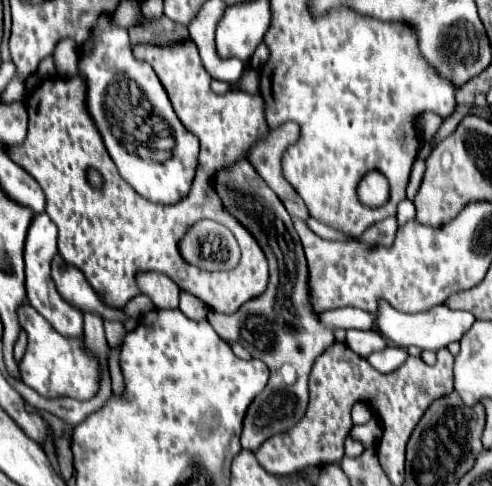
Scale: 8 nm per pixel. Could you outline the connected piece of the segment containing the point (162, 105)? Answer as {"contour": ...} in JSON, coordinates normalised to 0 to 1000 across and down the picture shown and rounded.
{"contour":[[[222,33],[205,37],[197,45],[197,58],[189,62],[193,91],[185,103],[165,99],[161,119],[161,144],[177,156],[177,218],[189,235],[189,247],[205,272],[205,284],[217,300],[222,321],[230,325],[234,342],[242,346],[242,358],[250,370],[291,407],[315,416],[315,420],[360,420],[388,387],[396,346],[400,346],[400,317],[404,317],[404,288],[368,255],[360,243],[335,181],[327,177],[319,152],[299,128],[278,128],[258,62],[234,58],[222,49]]]}

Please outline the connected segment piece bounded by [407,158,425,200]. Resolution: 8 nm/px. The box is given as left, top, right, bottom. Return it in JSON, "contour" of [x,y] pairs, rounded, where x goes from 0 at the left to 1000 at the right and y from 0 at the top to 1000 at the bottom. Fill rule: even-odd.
{"contour":[[[848,325],[843,337],[839,337],[839,350],[835,350],[835,370],[831,370],[831,383],[827,383],[827,407],[839,412],[852,383],[856,383],[856,366],[864,358],[864,329],[860,325]]]}

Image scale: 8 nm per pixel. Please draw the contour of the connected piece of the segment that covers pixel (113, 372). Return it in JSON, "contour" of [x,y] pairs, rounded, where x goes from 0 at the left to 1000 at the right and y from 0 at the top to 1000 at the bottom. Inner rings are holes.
{"contour":[[[242,718],[224,720],[220,741],[230,815],[242,815],[254,805],[254,784],[242,753],[242,728]]]}

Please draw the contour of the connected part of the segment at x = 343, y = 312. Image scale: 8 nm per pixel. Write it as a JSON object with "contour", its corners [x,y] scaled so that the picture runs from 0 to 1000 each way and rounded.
{"contour":[[[689,634],[689,638],[669,638],[657,642],[652,667],[661,675],[685,679],[754,679],[758,675],[758,650],[730,638],[730,634]]]}

